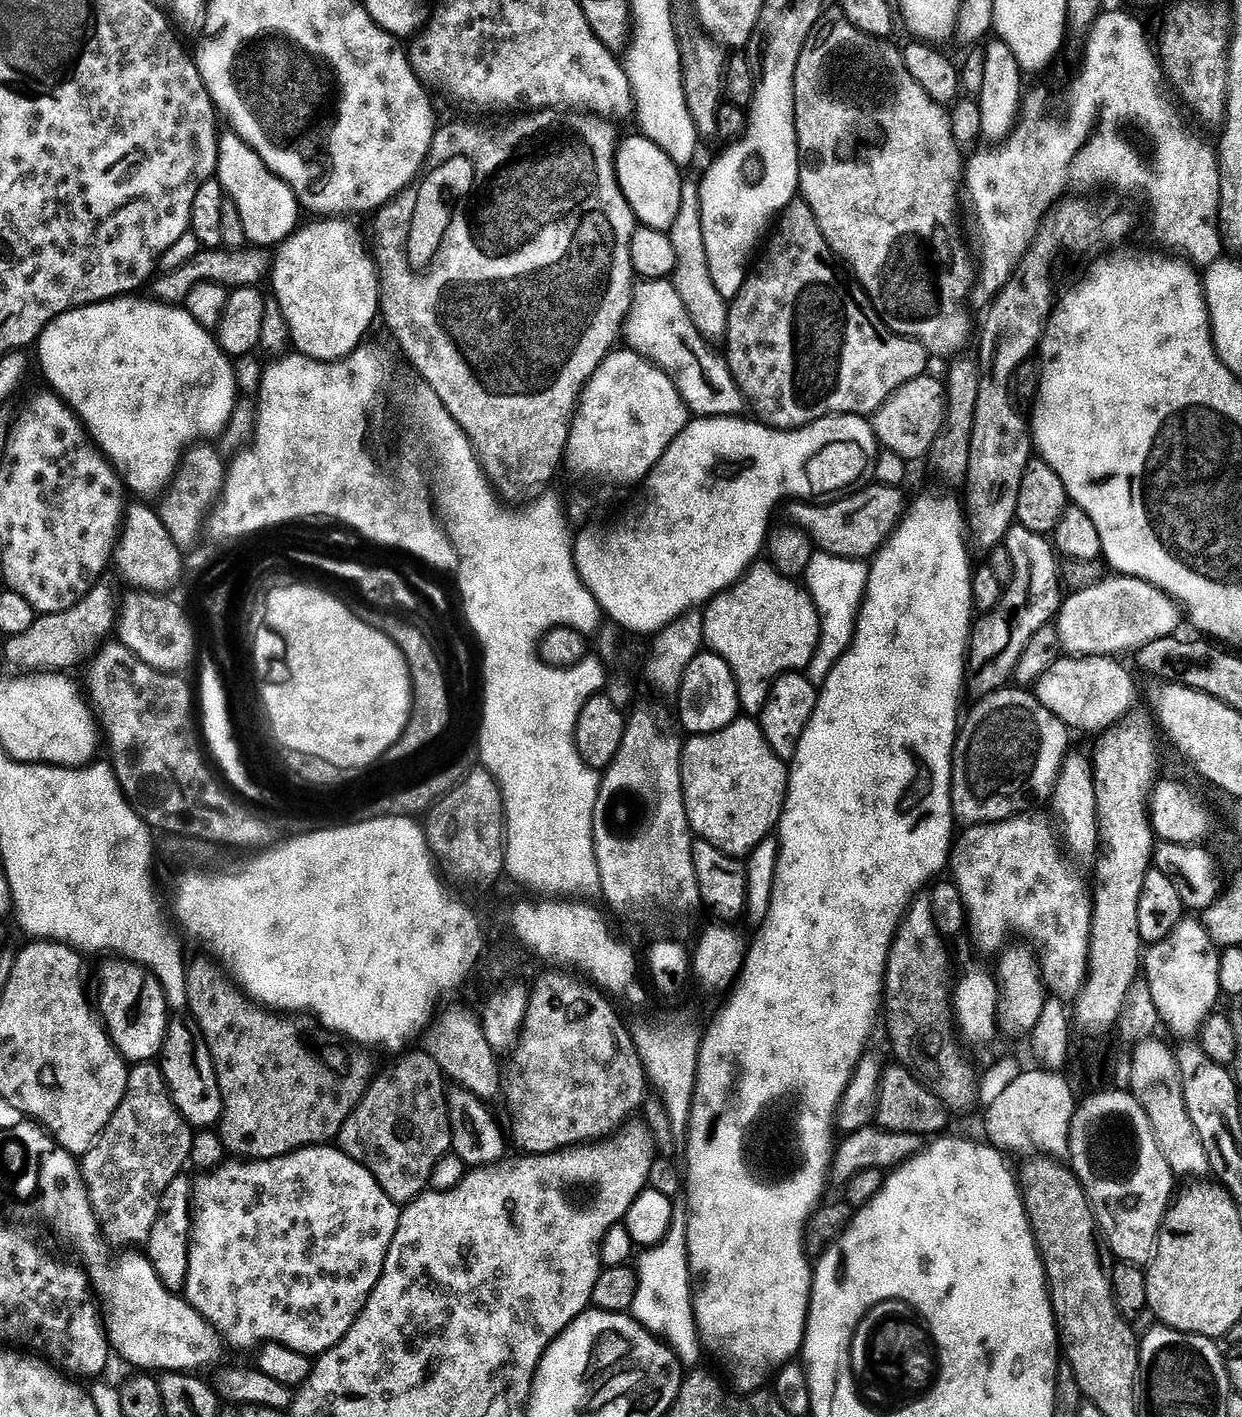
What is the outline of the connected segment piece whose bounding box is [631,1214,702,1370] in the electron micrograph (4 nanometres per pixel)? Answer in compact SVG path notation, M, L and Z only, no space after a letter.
M673 1215L666 1238L662 1238L662 1242L652 1248L643 1249L639 1256L634 1264L638 1278L638 1294L634 1298L631 1315L635 1323L643 1326L652 1335L660 1337L685 1369L695 1369L699 1365L696 1363L699 1362L700 1356L702 1357L702 1345L700 1332L696 1328L696 1315L692 1309L694 1281L692 1271L688 1268L687 1215Z

